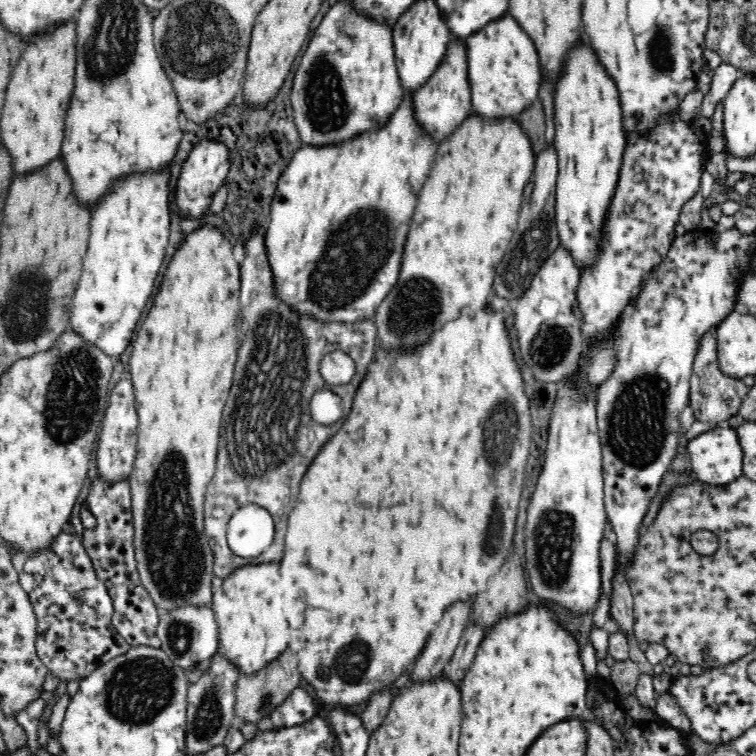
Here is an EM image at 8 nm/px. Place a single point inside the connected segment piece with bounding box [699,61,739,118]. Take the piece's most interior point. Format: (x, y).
(723, 76)

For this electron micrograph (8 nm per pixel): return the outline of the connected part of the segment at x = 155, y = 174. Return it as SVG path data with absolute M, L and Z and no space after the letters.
M170 164L157 169L124 173L123 177L120 175L111 182L105 195L95 202L91 210L89 242L84 255L81 277L72 300L69 326L84 339L96 343L114 360L124 352L132 334L135 333L136 322L142 316L142 309L152 296L156 274L166 254L171 226L170 178L172 178Z

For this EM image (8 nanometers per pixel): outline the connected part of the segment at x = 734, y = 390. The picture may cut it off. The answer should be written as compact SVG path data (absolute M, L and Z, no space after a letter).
M714 331L706 332L701 341L702 346L695 356L689 381L689 409L693 414L693 420L704 424L726 425L732 416L739 414L739 406L749 388L741 378L733 378L721 370L718 339L714 336Z

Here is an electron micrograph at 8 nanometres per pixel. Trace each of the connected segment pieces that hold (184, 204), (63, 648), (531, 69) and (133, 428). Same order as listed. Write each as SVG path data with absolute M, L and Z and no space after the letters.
M206 137L194 143L177 181L178 213L198 216L210 208L211 194L225 184L230 168L230 149L224 141Z
M70 529L60 531L44 548L36 549L19 573L36 620L35 647L38 658L59 680L88 676L98 665L118 656L130 645L111 625L113 602L99 582L80 538Z
M506 13L485 24L482 30L464 39L468 53L468 80L471 88L472 112L486 117L516 118L536 100L542 78L540 55L526 30L514 16Z
M126 370L109 394L108 410L102 420L99 430L100 438L97 451L98 474L106 479L117 481L122 477L128 477L134 464L135 452L137 451L137 430L139 426L138 411L134 396L134 385L131 381L131 373Z

